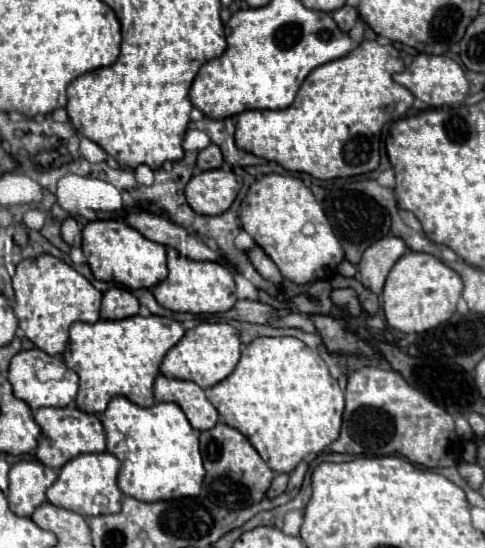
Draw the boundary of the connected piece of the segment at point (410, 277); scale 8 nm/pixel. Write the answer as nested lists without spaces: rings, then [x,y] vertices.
[[[408,252],[394,264],[394,268],[386,278],[382,292],[384,316],[392,328],[404,334],[426,332],[446,322],[456,312],[460,294],[462,294],[462,278],[452,268],[448,268],[432,254]]]

